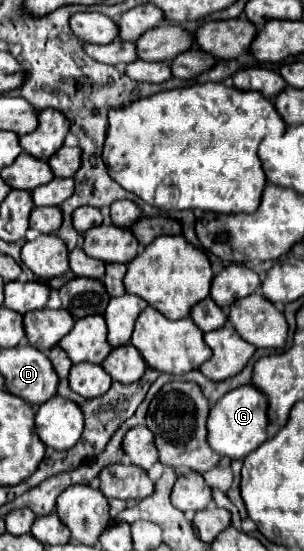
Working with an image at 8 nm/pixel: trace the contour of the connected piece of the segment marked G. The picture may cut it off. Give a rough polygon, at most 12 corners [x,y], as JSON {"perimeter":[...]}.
{"perimeter":[[247,384],[209,412],[209,446],[231,460],[267,436],[267,400]]}

